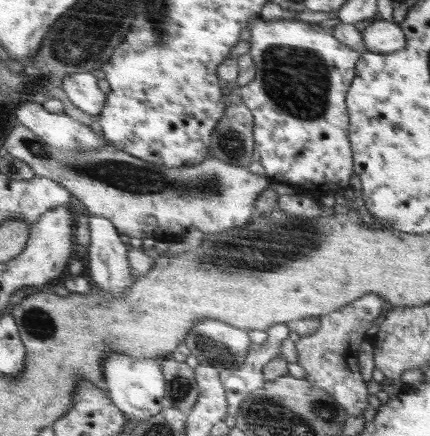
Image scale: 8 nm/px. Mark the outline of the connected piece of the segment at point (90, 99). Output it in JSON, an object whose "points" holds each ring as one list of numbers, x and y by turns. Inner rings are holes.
{"points":[[91,72,74,73,63,81,63,90,67,91,71,103,90,115,103,112,107,97,98,87,98,79]]}

